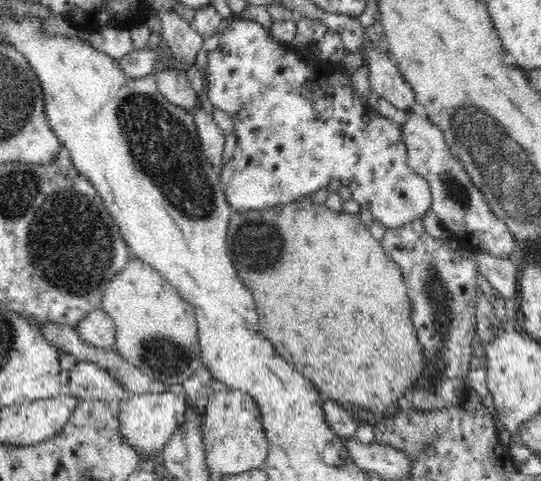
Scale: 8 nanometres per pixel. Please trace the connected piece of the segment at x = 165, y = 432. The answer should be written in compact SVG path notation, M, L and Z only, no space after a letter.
M183 390L128 395L115 407L121 436L137 450L141 459L154 458L168 443L179 423L183 422L187 403L188 399Z

